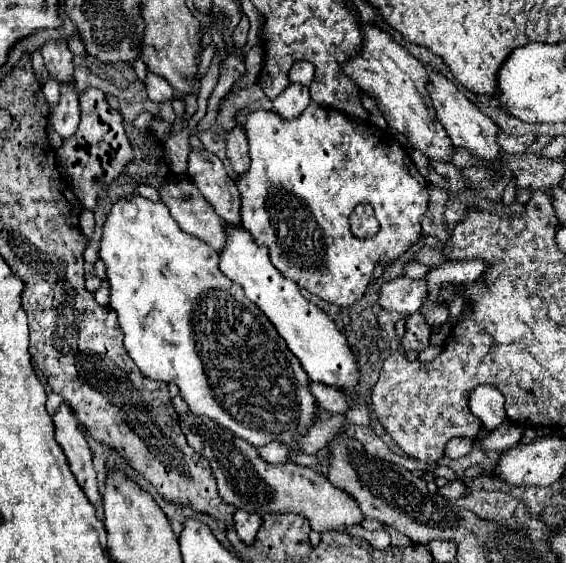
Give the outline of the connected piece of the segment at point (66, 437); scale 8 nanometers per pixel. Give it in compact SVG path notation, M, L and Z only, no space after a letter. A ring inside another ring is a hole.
M61 404L53 416L55 424L55 440L63 448L67 462L71 466L73 476L77 478L79 486L87 494L89 502L95 508L101 508L101 496L97 488L97 472L93 468L93 454L87 446L87 440L75 420L75 414L67 404Z

